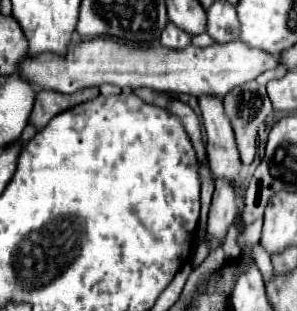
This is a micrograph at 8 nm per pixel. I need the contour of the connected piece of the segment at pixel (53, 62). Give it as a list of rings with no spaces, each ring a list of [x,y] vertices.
[[[90,38],[82,40],[78,44],[70,42],[66,48],[66,54],[62,58],[54,58],[54,54],[42,54],[42,58],[24,58],[18,64],[16,76],[22,80],[30,82],[34,88],[48,88],[56,90],[62,94],[72,94],[76,90],[88,88],[88,86],[102,86],[106,82],[116,84],[120,88],[152,88],[160,92],[176,92],[176,94],[214,94],[214,96],[226,96],[232,88],[242,86],[244,82],[254,80],[258,74],[262,74],[268,68],[276,68],[280,64],[280,56],[276,54],[266,54],[264,50],[250,48],[244,42],[228,42],[228,44],[212,44],[208,48],[196,48],[196,46],[186,46],[186,50],[166,50],[164,46],[154,46],[154,48],[142,48],[142,46],[128,46],[122,42],[116,42],[112,38]]]

